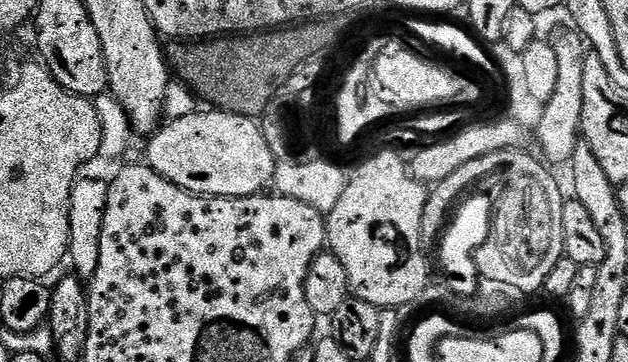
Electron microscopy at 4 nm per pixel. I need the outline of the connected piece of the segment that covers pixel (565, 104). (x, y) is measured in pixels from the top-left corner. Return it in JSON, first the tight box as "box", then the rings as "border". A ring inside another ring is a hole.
{"box":[536,28,590,163],"border":[[[575,28],[560,30],[550,38],[555,54],[558,55],[558,88],[554,96],[543,103],[540,114],[540,123],[536,126],[536,134],[540,137],[540,146],[544,149],[543,157],[549,163],[571,163],[576,146],[581,142],[582,135],[582,70],[584,62],[589,56],[590,50],[586,45],[580,31]],[[552,161],[552,162],[551,162]]]}

